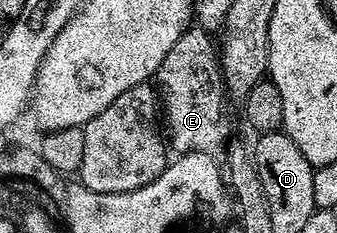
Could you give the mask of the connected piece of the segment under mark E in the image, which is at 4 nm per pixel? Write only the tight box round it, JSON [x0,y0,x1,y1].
[154,26,224,155]

